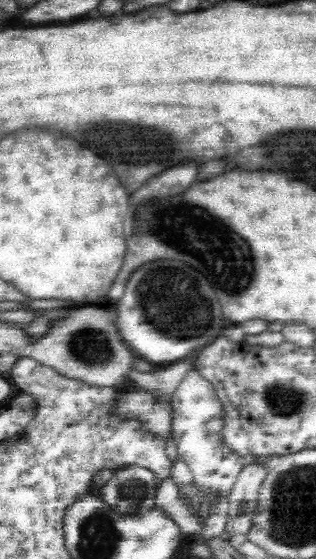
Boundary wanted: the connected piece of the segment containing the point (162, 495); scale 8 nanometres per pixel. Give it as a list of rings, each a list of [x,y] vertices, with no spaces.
[[[169,477],[162,480],[157,487],[155,508],[166,513],[178,525],[181,534],[198,536],[205,520],[194,516],[191,504],[186,499],[179,498],[180,485]]]

